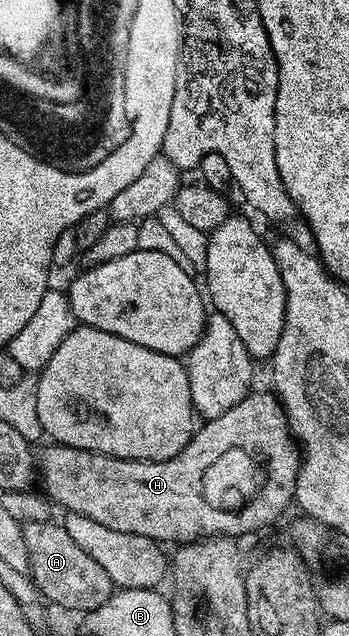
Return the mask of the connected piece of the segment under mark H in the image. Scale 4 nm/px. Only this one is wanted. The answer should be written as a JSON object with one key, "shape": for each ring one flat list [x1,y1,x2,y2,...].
{"shape":[[270,390,266,393,251,391,239,404,232,406,232,410,220,414,220,418,205,421,184,450,167,460,121,460,67,444,51,443,49,447,40,452,36,468,45,495,57,507,59,504,66,512,84,514,110,530,157,540,163,546,189,544,203,536,243,538,280,519,282,511,295,503,300,445,290,431,282,401]]}

